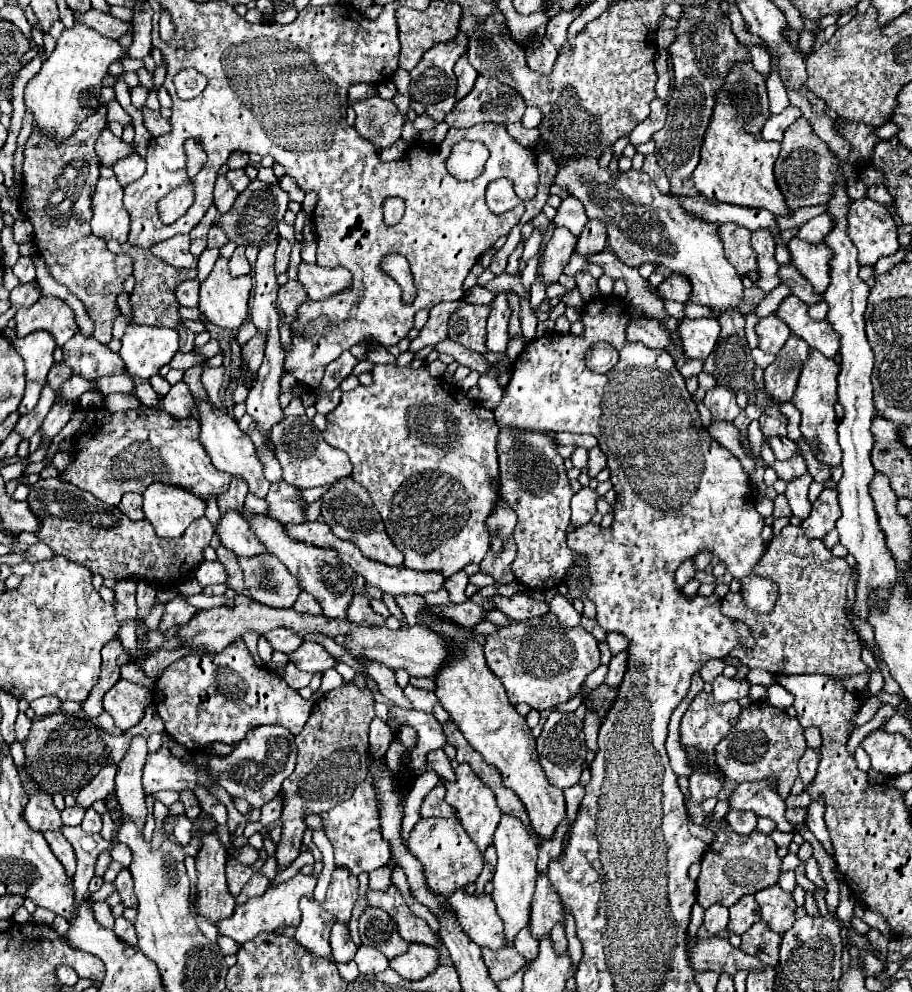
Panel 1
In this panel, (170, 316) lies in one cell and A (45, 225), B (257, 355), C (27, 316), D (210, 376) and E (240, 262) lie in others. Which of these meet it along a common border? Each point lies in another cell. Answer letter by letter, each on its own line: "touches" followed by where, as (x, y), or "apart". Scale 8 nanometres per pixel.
A: touches (122, 252)
B: apart
C: apart
D: apart
E: apart

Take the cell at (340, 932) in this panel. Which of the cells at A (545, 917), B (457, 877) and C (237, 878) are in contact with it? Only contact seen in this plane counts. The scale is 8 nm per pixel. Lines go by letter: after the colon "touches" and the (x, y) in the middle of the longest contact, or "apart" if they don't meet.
A: apart
B: apart
C: apart

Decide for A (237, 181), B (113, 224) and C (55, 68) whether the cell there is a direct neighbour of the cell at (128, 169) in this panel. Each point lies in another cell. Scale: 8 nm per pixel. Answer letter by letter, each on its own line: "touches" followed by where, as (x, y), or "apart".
A: apart
B: touches (118, 182)
C: apart

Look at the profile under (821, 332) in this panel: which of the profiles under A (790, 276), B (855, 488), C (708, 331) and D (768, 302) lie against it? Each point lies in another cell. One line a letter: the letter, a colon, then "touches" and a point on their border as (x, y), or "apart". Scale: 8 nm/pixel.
A: touches (800, 299)
B: touches (836, 334)
C: apart
D: touches (781, 302)

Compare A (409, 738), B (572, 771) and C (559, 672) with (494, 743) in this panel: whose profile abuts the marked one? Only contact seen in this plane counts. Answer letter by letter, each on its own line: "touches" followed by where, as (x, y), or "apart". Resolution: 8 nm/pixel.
A: apart
B: touches (543, 768)
C: touches (497, 677)

